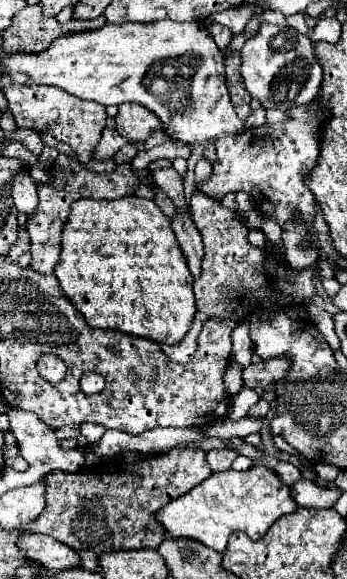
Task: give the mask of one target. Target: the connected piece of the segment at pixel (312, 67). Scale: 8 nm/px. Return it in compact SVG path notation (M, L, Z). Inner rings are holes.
M262 25L242 47L242 79L248 93L258 99L264 109L290 111L294 105L308 105L318 95L322 67L316 61L314 45L306 35L288 25Z

